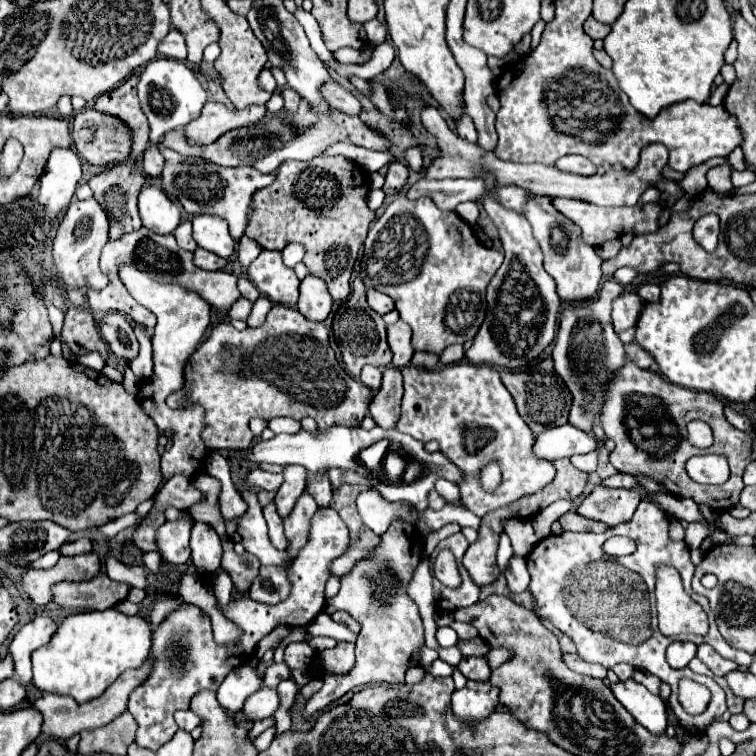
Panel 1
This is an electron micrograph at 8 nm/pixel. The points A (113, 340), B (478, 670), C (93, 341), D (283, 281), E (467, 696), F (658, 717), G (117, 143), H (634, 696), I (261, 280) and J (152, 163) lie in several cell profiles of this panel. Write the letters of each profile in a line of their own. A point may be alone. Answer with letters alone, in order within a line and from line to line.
A
B
C
D I
E
F H
G
J

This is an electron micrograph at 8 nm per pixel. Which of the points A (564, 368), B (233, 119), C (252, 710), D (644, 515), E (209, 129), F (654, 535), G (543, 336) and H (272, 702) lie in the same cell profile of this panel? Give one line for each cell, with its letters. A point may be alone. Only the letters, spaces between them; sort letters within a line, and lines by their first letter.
A
B E
C H
D F
G

